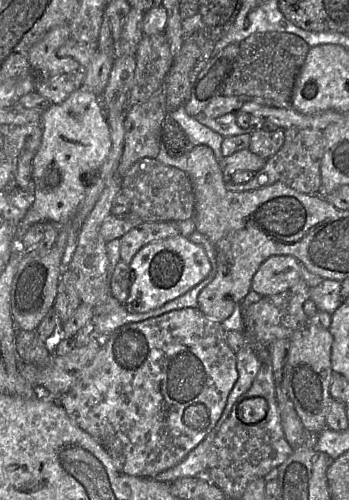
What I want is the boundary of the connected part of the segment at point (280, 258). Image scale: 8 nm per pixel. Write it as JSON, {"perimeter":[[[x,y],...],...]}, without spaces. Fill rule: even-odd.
{"perimeter":[[[274,255],[259,266],[251,289],[262,296],[276,295],[290,289],[300,278],[298,259],[291,255]]]}

